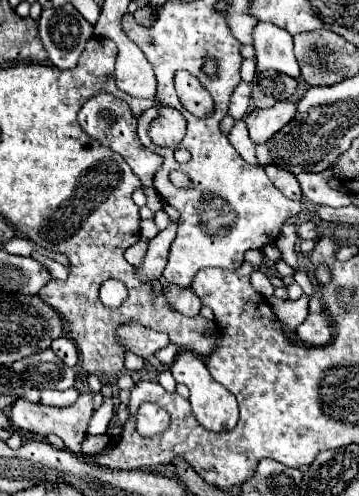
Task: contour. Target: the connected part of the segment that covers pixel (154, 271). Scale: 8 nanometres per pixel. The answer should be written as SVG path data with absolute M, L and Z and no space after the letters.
M171 220L163 232L159 232L153 240L149 240L147 254L141 266L135 268L135 274L141 278L141 282L151 286L153 280L161 278L163 268L167 264L167 256L169 256L169 246L175 240L175 232L177 232L177 224Z

